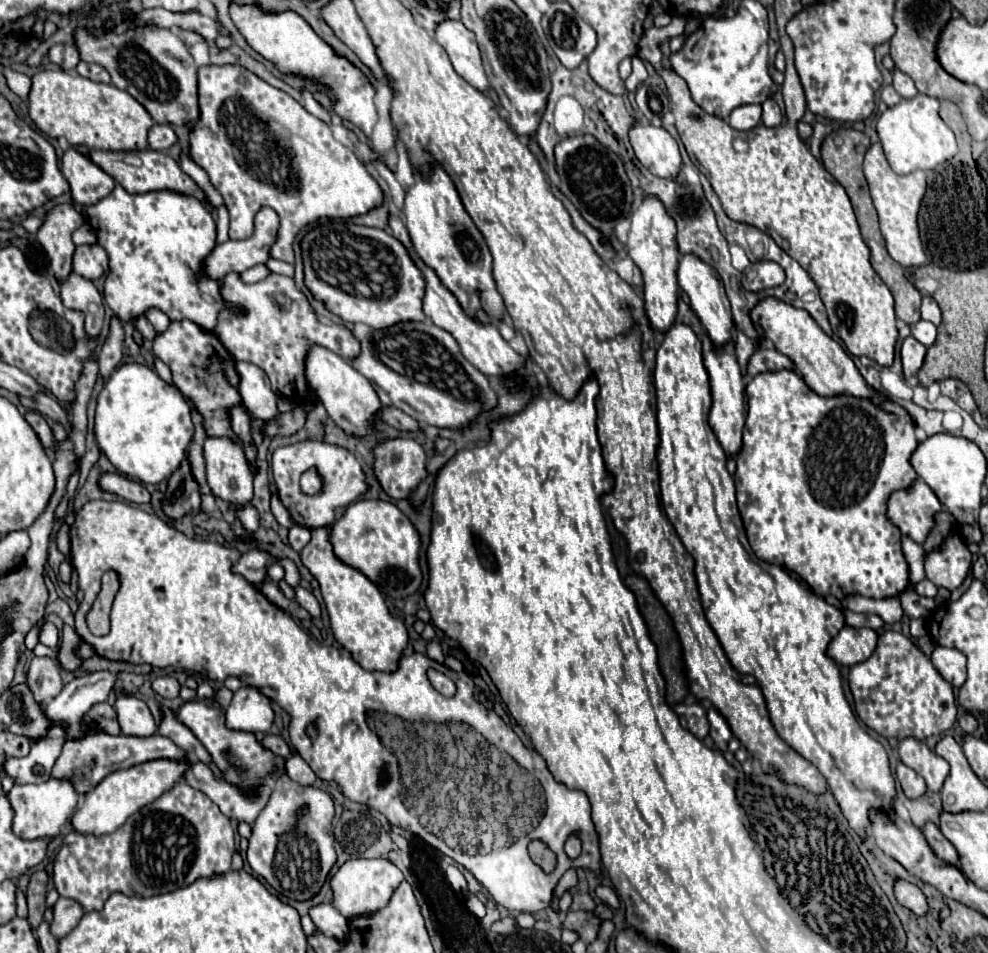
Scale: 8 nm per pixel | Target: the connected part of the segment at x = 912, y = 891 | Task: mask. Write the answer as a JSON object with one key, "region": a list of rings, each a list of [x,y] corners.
{"region":[[[894,878],[894,896],[904,908],[914,912],[916,916],[928,914],[928,900],[918,886],[914,886],[902,878]]]}

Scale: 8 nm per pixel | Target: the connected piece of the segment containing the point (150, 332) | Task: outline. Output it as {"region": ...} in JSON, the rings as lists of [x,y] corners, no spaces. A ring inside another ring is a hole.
{"region":[[[140,316],[140,318],[136,320],[136,330],[140,330],[140,334],[142,334],[144,338],[148,338],[148,340],[154,340],[154,338],[156,338],[154,326],[152,326],[144,316]]]}

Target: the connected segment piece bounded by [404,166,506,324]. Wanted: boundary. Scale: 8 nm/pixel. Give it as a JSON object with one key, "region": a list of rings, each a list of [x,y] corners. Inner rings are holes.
{"region":[[[436,166],[428,178],[414,174],[416,182],[406,192],[404,216],[406,228],[420,260],[436,272],[440,282],[458,298],[462,310],[468,316],[476,316],[478,310],[488,312],[492,324],[500,324],[506,316],[506,306],[496,290],[492,278],[492,256],[486,246],[484,236],[468,216],[462,200],[450,180],[450,176]]]}

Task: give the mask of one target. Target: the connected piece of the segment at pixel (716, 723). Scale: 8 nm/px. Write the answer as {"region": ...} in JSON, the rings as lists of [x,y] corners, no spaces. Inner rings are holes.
{"region":[[[710,708],[708,710],[708,720],[710,720],[710,736],[714,738],[716,746],[720,750],[726,748],[726,742],[732,738],[732,730],[730,730],[726,718],[716,708]]]}

